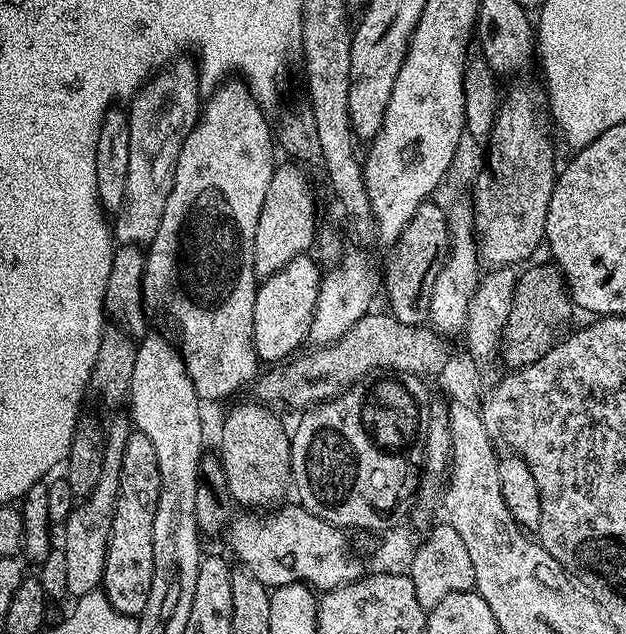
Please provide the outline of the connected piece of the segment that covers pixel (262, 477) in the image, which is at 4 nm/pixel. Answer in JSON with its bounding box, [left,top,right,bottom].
[220,402,292,510]

